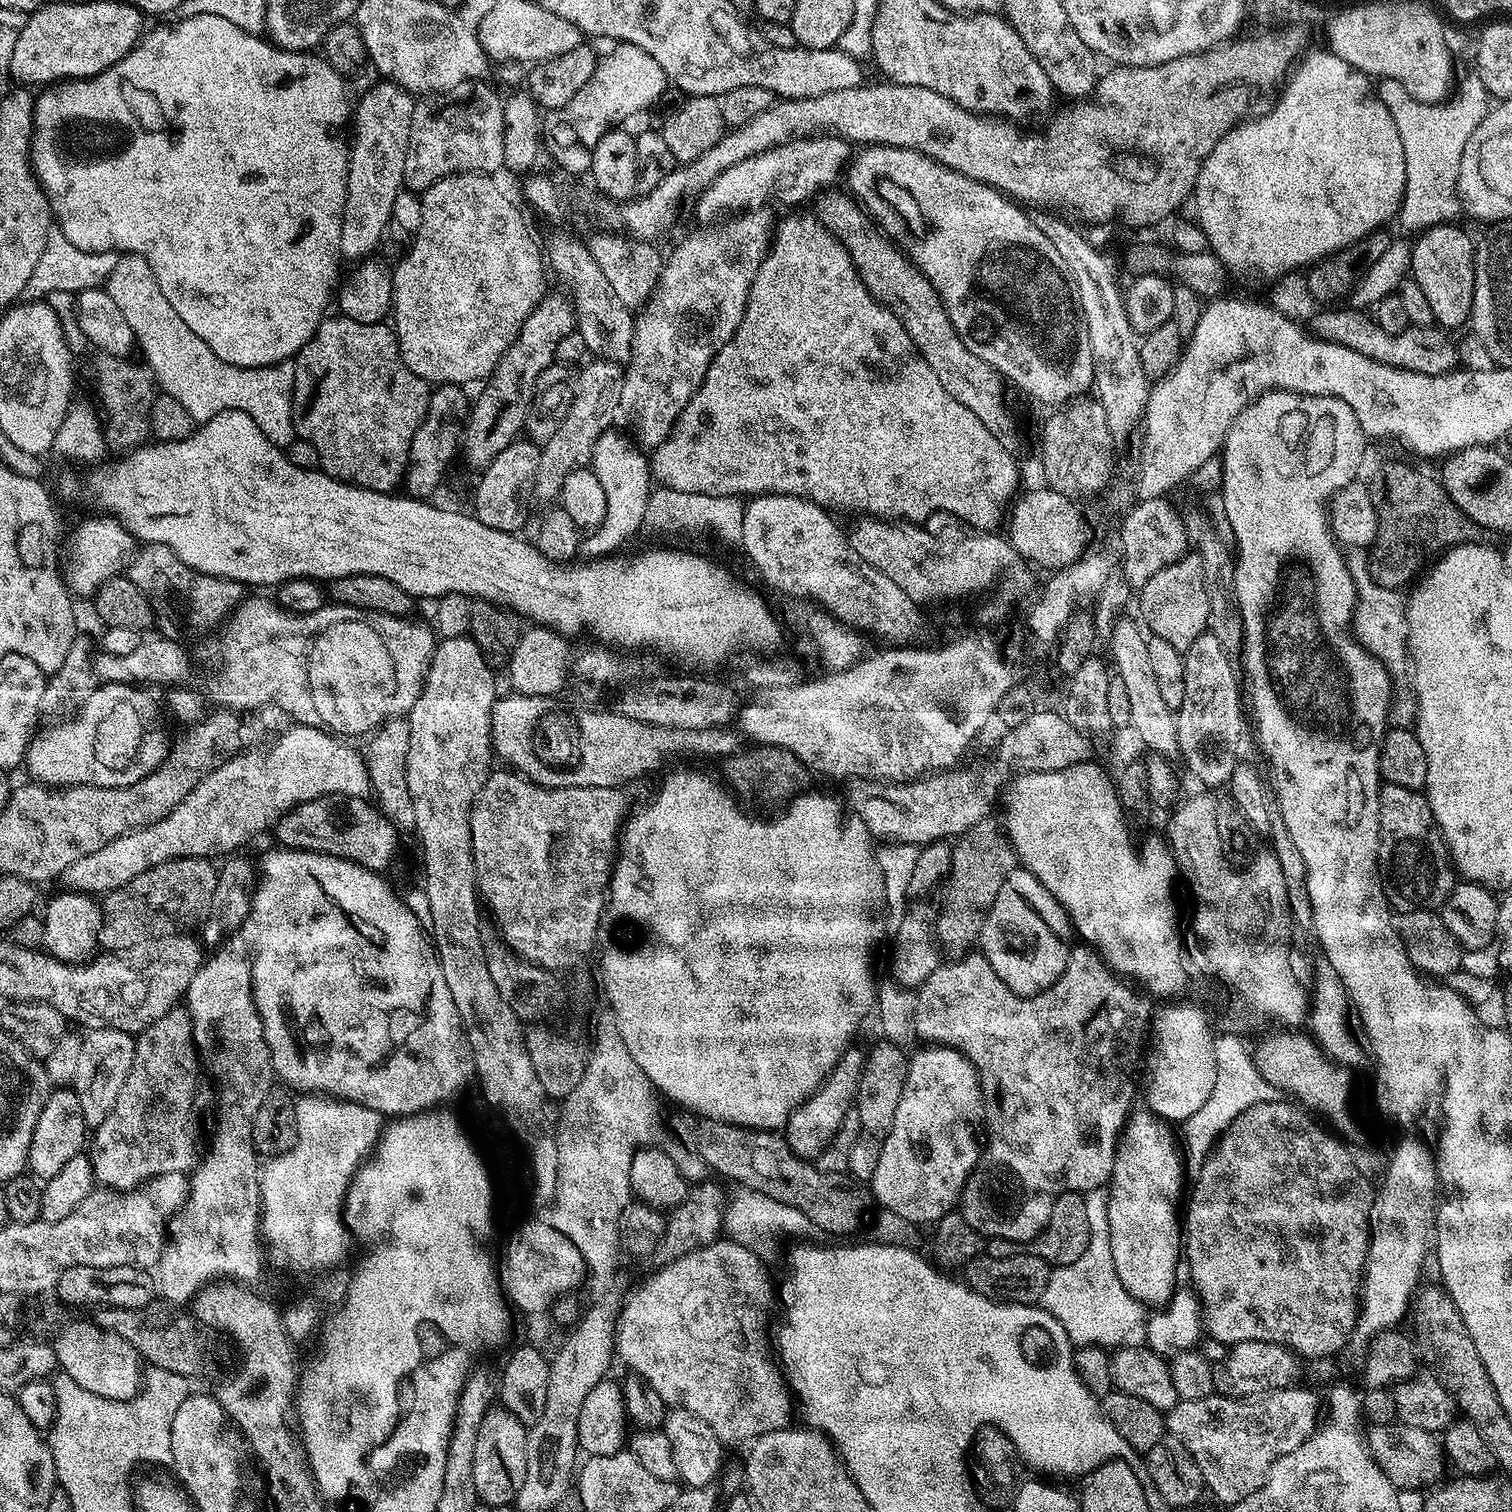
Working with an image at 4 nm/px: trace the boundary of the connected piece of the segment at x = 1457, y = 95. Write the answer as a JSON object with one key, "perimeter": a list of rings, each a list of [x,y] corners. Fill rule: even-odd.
{"perimeter":[[[1468,74],[1461,84],[1459,81],[1458,87],[1451,93],[1450,98],[1438,104],[1418,102],[1410,94],[1406,94],[1406,90],[1398,86],[1398,82],[1387,78],[1379,81],[1378,95],[1394,118],[1394,126],[1402,138],[1402,154],[1406,158],[1406,186],[1404,187],[1404,201],[1400,203],[1400,212],[1404,214],[1412,212],[1412,224],[1416,230],[1433,228],[1436,224],[1455,221],[1457,219],[1455,216],[1459,217],[1462,212],[1460,198],[1456,195],[1456,178],[1462,150],[1470,134],[1474,134],[1482,118],[1486,118],[1486,114],[1490,111],[1490,97],[1482,86],[1482,82],[1474,74]]]}

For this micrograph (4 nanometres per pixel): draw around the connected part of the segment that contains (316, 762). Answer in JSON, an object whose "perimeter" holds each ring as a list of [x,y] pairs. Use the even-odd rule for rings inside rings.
{"perimeter":[[[296,722],[273,740],[276,741],[265,752],[244,750],[219,764],[166,818],[122,834],[122,838],[114,838],[102,850],[78,858],[64,871],[63,887],[89,894],[115,892],[138,878],[138,874],[167,860],[183,856],[217,858],[223,852],[235,853],[259,832],[279,825],[291,808],[299,809],[319,796],[367,797],[372,792],[365,757],[333,733],[313,728],[308,722]]]}

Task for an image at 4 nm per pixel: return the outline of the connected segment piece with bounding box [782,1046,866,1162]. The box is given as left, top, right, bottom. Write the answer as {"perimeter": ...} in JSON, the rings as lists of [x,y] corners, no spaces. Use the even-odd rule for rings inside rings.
{"perimeter":[[[850,1046],[841,1054],[840,1061],[832,1067],[831,1074],[789,1114],[788,1121],[782,1125],[782,1139],[795,1156],[809,1162],[815,1161],[815,1156],[820,1151],[821,1155],[835,1141],[832,1139],[835,1138],[836,1131],[853,1111],[858,1082],[862,1078],[866,1059],[865,1049],[856,1047]]]}

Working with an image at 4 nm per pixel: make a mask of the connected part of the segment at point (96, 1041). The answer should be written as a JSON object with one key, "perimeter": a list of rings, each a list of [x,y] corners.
{"perimeter":[[[93,1028],[83,1037],[74,1087],[78,1102],[82,1102],[82,1118],[89,1129],[95,1130],[104,1121],[106,1114],[114,1110],[114,1102],[118,1102],[122,1082],[126,1082],[126,1074],[130,1074],[135,1049],[136,1042],[131,1032]]]}

